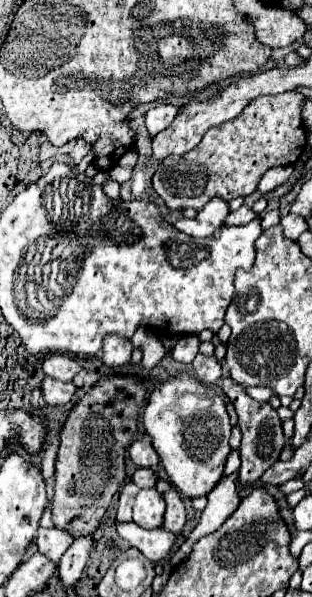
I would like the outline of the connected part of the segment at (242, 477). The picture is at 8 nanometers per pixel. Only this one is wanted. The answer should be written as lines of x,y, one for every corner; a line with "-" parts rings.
221,377
217,381
217,385
223,389
223,393
233,401
235,409
237,409
237,415
239,415
239,427
241,427
241,433
243,433
243,439
241,439
241,469
239,469
239,485
243,489
247,487
253,487
261,475
275,463
279,461
279,455
285,447
285,435
281,431
281,419
277,415
277,411
269,405
269,403
257,403
253,401
245,389
235,383
231,377

